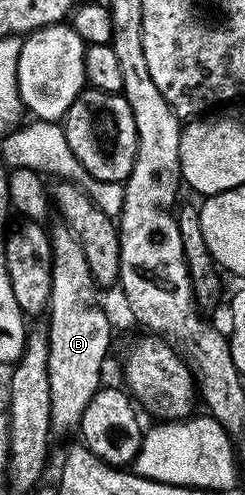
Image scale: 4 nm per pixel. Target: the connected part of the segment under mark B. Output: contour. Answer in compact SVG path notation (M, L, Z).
M58 223L50 234L50 304L48 324L48 387L52 395L50 432L74 433L84 415L84 407L103 384L102 364L110 349L110 321L100 306L94 305L96 282L88 267L84 247L65 223Z

